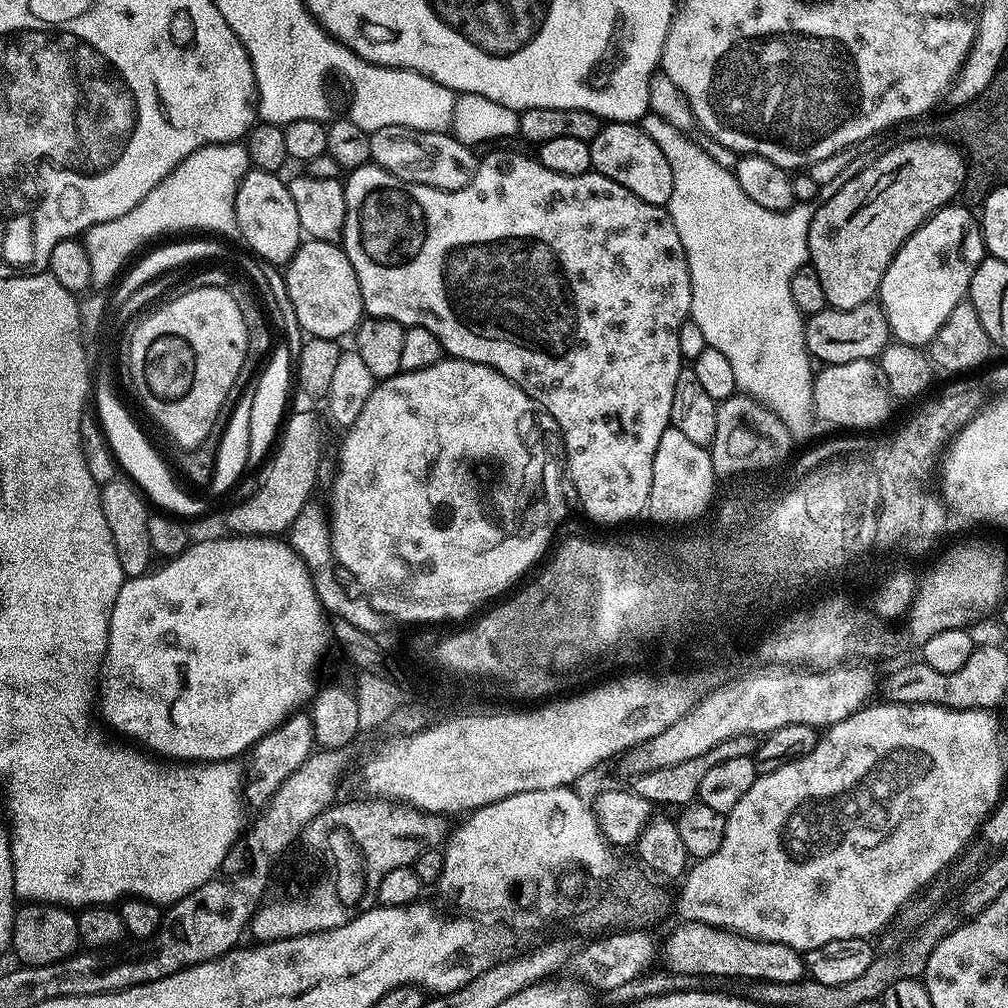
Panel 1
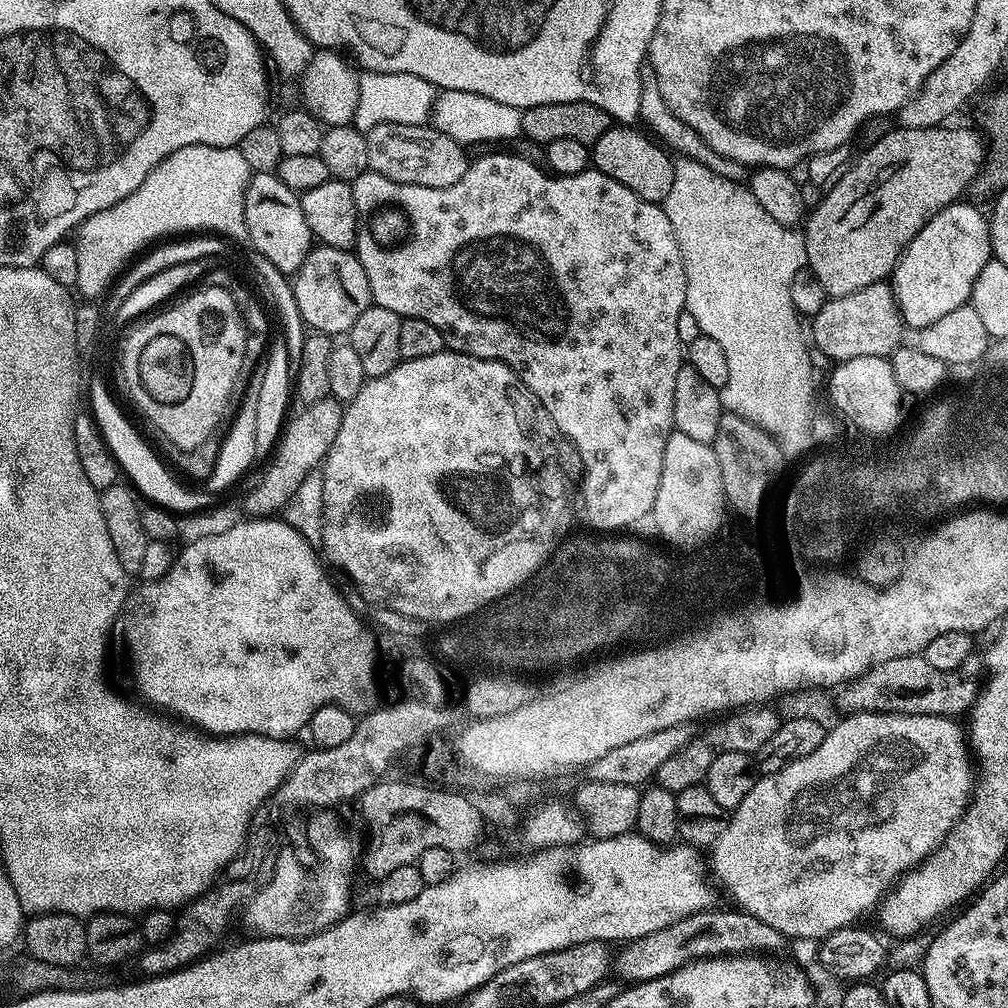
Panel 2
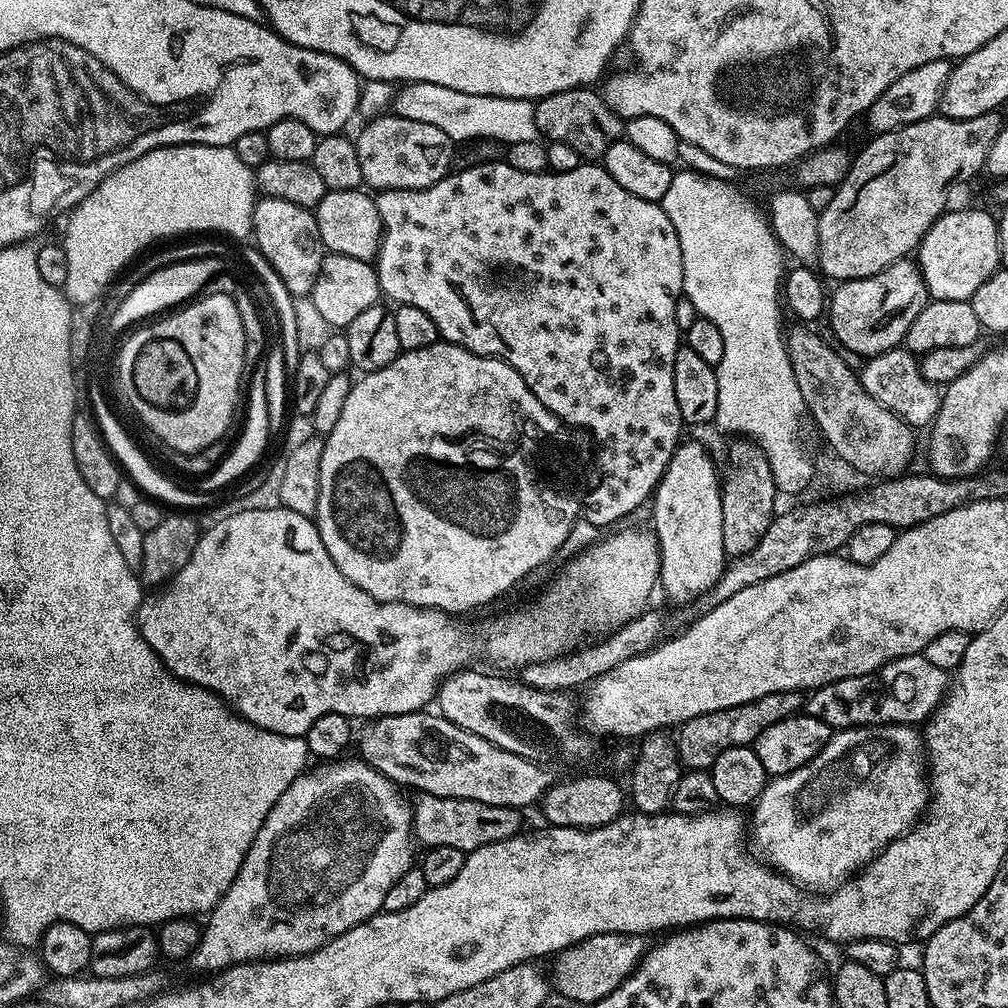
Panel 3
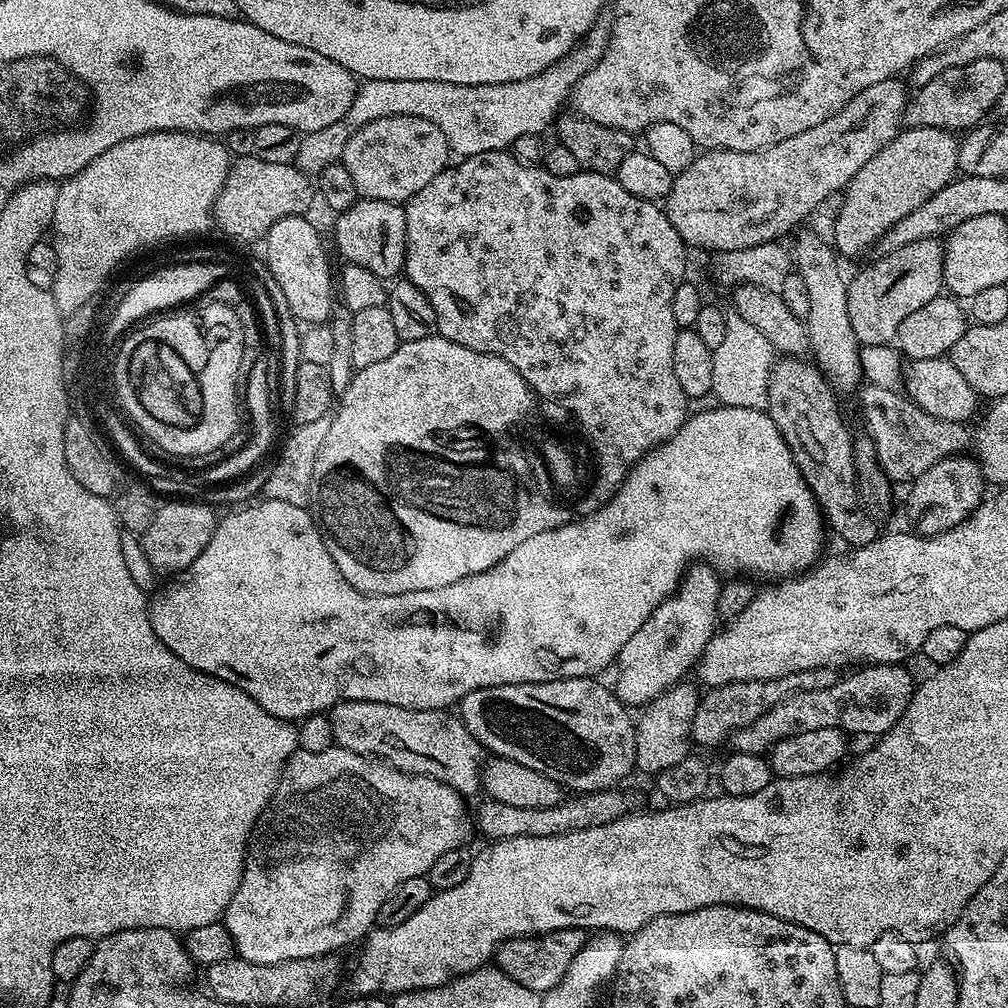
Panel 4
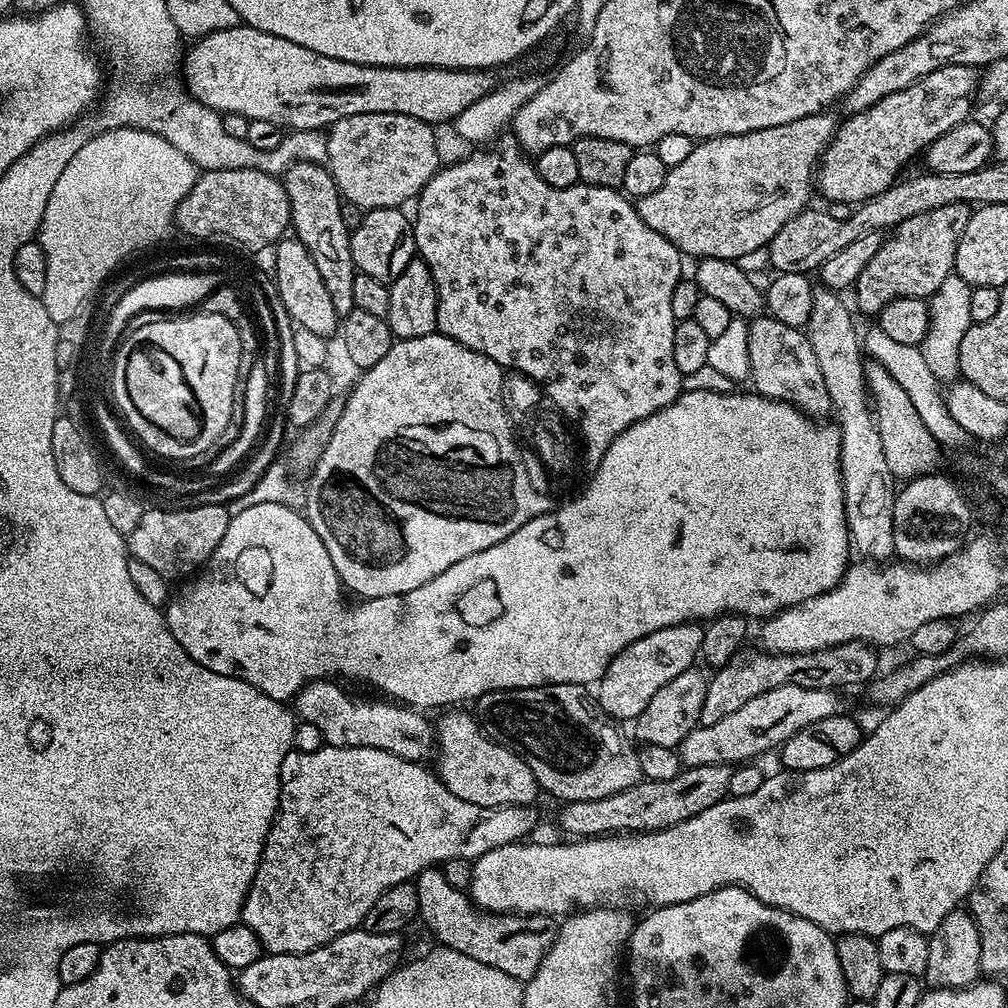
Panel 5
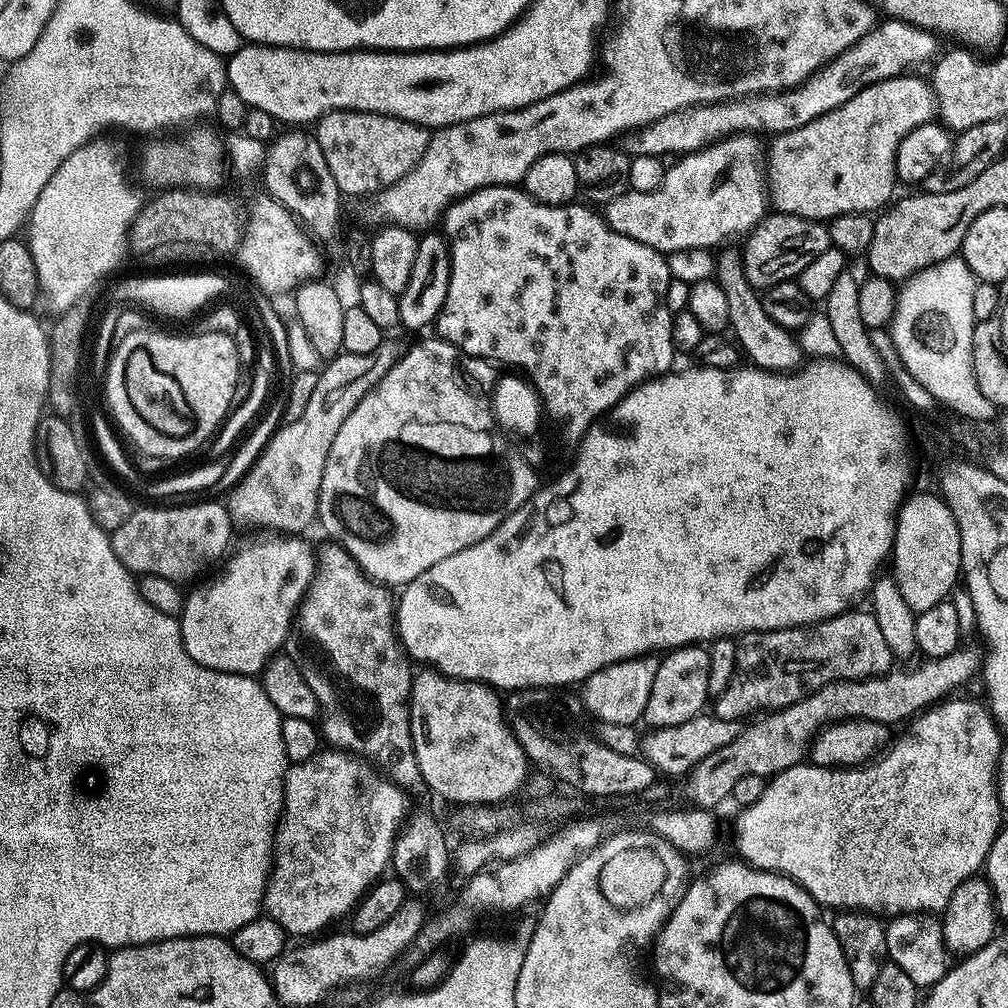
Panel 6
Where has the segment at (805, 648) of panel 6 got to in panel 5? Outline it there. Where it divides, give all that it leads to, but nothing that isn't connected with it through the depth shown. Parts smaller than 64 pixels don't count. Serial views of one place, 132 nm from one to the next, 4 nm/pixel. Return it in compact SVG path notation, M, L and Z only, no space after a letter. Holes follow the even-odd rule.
M852 640L849 644L819 648L817 652L748 651L737 652L730 663L711 673L706 702L702 702L700 724L719 722L721 718L726 718L726 714L734 714L734 710L746 706L750 698L758 698L758 694L766 694L766 690L774 690L783 684L840 690L843 689L843 684L863 685L877 675L877 653L869 645L858 640Z

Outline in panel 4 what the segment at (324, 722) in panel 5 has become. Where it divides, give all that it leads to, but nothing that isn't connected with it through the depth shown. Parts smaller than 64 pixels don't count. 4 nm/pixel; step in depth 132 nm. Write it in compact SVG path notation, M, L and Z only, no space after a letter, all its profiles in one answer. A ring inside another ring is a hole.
M342 700L330 710L334 738L339 747L363 756L382 759L403 772L429 776L450 786L461 796L471 798L482 788L482 765L486 760L486 752L479 741L470 734L470 730L463 724L460 716L456 714L451 716L450 713L451 711L435 708L414 710L402 706L390 706L386 702L362 702L361 700Z

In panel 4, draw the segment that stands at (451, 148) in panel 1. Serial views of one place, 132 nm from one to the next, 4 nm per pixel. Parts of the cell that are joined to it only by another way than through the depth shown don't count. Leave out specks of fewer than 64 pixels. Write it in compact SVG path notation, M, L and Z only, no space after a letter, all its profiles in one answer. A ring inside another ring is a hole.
M395 116L394 118L378 118L378 122L370 122L362 126L362 130L358 130L354 138L346 142L342 163L350 172L354 186L357 187L363 199L403 205L414 194L418 194L418 190L422 190L426 182L430 182L438 173L449 167L448 156L450 157L450 149L446 142L446 134L442 134L442 130L434 126L434 122L426 122L426 118Z

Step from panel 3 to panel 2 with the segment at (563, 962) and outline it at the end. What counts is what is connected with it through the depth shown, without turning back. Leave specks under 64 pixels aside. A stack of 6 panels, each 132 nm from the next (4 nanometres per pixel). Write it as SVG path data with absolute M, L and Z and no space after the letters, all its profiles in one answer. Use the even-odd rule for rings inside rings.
M713 906L706 912L698 914L690 914L686 918L682 918L678 922L674 922L674 926L666 926L666 930L654 930L654 934L646 934L637 940L629 940L623 945L624 948L620 953L614 956L614 972L621 976L622 979L628 980L629 985L645 984L647 980L654 978L662 978L666 974L670 974L674 970L678 970L686 964L691 964L694 960L705 960L711 956L731 956L733 954L776 954L783 944L786 944L786 937L778 930L774 930L774 926L766 926L766 922L762 922L762 918L754 918L754 914L732 908L719 908Z

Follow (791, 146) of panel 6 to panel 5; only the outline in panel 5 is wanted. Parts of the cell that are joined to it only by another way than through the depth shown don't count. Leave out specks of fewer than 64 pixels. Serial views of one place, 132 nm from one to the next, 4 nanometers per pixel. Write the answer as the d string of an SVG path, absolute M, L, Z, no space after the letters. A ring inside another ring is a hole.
M951 64L942 66L911 84L906 90L898 90L898 94L890 94L877 104L867 105L863 110L856 110L848 121L841 123L832 134L828 147L824 149L818 171L814 177L818 192L825 196L825 201L859 205L873 196L882 194L890 185L896 183L901 175L900 167L911 156L919 157L939 136L946 134L954 126L963 124L969 119L972 108L972 96L978 92L978 72L971 64Z

